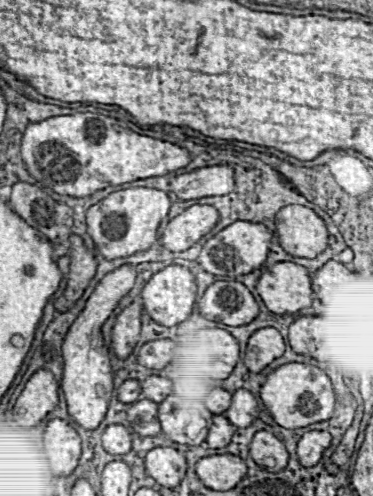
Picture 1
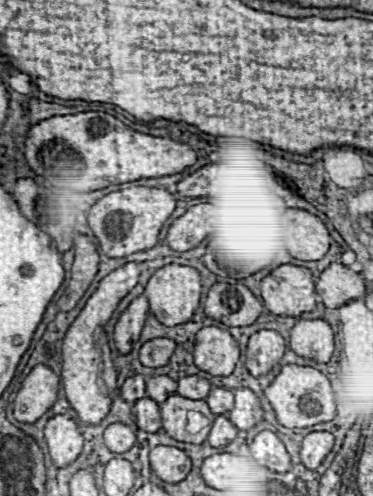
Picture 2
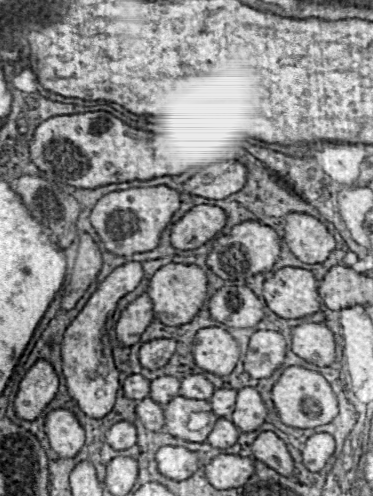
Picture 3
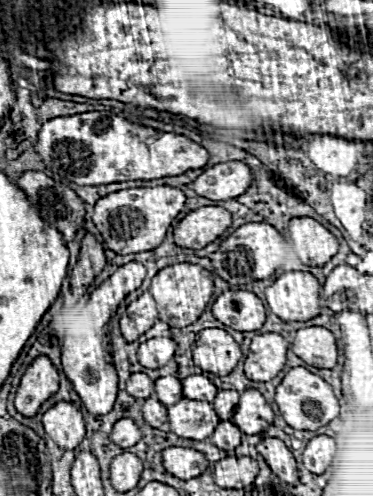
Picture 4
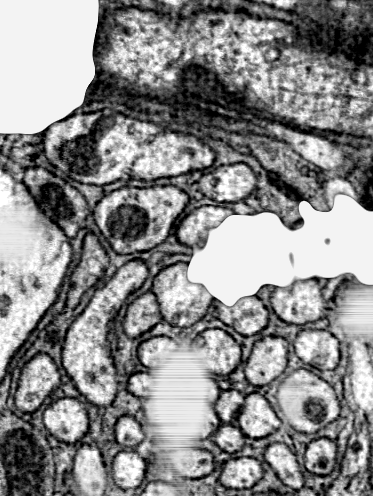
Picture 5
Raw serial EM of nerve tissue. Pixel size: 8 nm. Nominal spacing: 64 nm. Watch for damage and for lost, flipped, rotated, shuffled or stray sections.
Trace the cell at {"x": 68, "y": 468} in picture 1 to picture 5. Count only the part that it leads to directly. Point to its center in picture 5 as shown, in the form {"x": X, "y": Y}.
{"x": 67, "y": 420}

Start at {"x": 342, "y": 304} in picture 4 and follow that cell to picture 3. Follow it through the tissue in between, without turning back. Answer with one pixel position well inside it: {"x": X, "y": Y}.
{"x": 341, "y": 288}

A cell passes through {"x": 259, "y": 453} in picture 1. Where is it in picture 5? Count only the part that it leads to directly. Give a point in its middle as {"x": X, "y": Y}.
{"x": 278, "y": 456}

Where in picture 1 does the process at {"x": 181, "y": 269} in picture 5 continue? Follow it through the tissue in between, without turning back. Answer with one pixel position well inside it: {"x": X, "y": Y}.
{"x": 169, "y": 297}

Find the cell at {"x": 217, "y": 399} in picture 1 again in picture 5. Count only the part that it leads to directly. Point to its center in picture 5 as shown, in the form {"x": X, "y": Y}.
{"x": 229, "y": 403}

